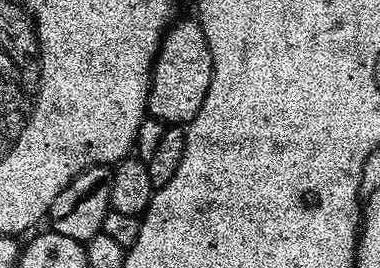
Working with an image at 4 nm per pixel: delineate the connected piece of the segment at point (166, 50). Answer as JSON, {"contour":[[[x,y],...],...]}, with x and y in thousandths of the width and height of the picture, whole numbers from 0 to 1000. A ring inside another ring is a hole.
{"contour":[[[516,67],[458,82],[424,149],[413,220],[403,235],[403,284],[387,302],[387,414],[405,444],[437,466],[492,466],[524,422],[534,362],[555,317],[561,216],[545,138]]]}

